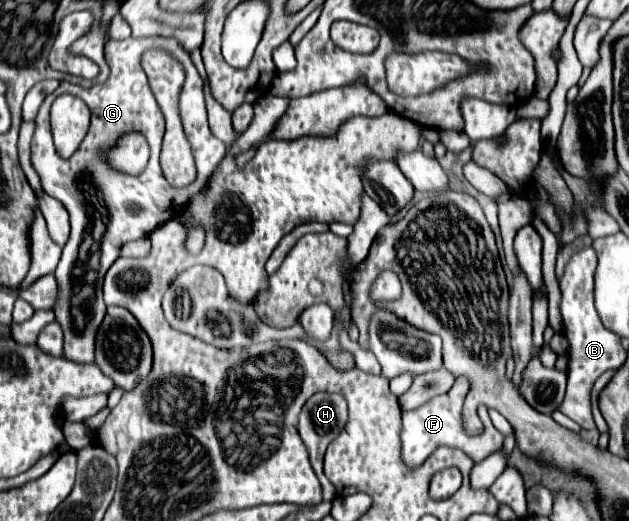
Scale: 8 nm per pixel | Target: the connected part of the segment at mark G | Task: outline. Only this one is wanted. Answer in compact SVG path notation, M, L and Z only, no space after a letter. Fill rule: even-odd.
M160 36L140 38L140 40L136 38L108 40L106 62L110 66L110 78L104 84L96 84L84 90L76 84L62 82L58 90L42 102L36 116L36 130L32 136L32 154L30 154L30 162L36 174L40 176L40 184L44 192L62 200L70 212L72 234L66 246L62 248L62 260L58 262L58 268L54 272L58 280L58 298L52 310L54 310L56 322L62 326L62 332L64 332L64 358L78 364L94 362L96 330L106 314L106 304L102 300L102 280L106 270L116 260L120 246L130 240L144 238L156 226L176 216L182 216L190 198L202 190L202 186L206 184L206 178L216 170L216 166L222 162L222 158L228 152L228 146L216 136L212 136L208 128L202 78L194 68L190 54L182 50L176 40L160 38ZM156 44L164 44L164 48L172 54L172 58L176 58L182 64L182 68L186 68L186 80L180 92L178 110L182 118L182 128L192 146L196 172L198 172L196 180L186 188L172 188L164 180L158 164L158 150L164 134L164 114L148 86L148 78L140 64L142 54L150 48L156 48ZM58 94L74 94L82 98L92 112L90 130L70 160L56 156L52 134L50 134L50 109L52 100ZM124 132L142 132L152 150L146 170L138 176L122 176L102 160L102 150L112 146L114 140L118 140L118 136L122 136ZM126 202L138 202L142 204L142 210L138 214L130 214L126 210ZM110 222L112 222L112 230L110 230Z

